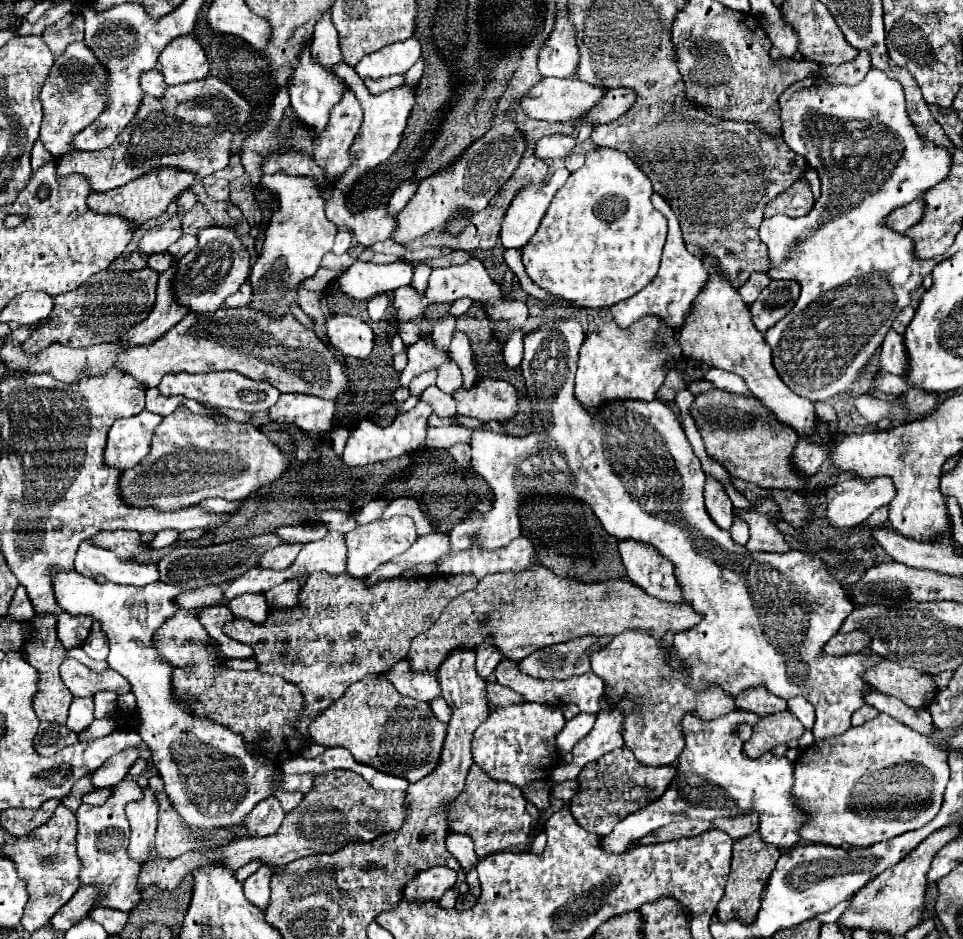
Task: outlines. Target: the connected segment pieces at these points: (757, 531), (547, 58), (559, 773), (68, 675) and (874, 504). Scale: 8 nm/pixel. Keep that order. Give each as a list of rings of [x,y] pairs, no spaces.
[[[760,499],[758,503],[754,503],[756,511],[738,511],[744,521],[750,527],[750,541],[748,541],[748,549],[750,551],[772,551],[772,553],[786,553],[790,551],[790,547],[786,545],[782,533],[778,531],[778,527],[770,521],[770,517],[778,517],[778,509],[776,503],[772,499]]]
[[[562,9],[562,15],[556,15],[550,37],[544,41],[538,53],[538,71],[542,77],[572,77],[578,57],[572,23]]]
[[[606,709],[598,713],[598,719],[592,727],[592,731],[574,745],[572,749],[572,761],[568,765],[558,765],[556,773],[552,773],[552,781],[572,781],[580,769],[602,757],[604,753],[622,747],[622,713],[620,709]]]
[[[66,657],[60,665],[60,675],[64,685],[78,697],[88,697],[98,691],[114,691],[118,695],[130,691],[130,683],[116,673],[114,669],[106,669],[102,673],[94,673],[80,661]]]
[[[888,479],[876,481],[840,481],[830,485],[826,497],[826,521],[836,529],[850,529],[866,521],[876,509],[888,505],[894,497],[894,485]]]

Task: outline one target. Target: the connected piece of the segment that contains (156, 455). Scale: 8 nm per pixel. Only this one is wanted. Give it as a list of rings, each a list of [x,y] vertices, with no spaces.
[[[178,407],[172,415],[164,417],[162,423],[156,427],[150,453],[132,469],[122,471],[118,481],[118,495],[130,507],[154,507],[160,511],[190,507],[208,497],[242,501],[262,485],[274,483],[286,471],[288,461],[290,457],[284,455],[274,443],[270,443],[268,437],[256,425],[236,421],[218,423],[202,415],[194,415],[188,407]]]

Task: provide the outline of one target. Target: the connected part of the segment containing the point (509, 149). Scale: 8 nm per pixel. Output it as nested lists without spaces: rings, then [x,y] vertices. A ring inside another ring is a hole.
[[[502,123],[500,129],[490,129],[468,151],[464,151],[464,155],[452,167],[424,179],[418,185],[418,191],[414,193],[414,197],[398,213],[396,217],[398,225],[392,231],[390,239],[404,245],[426,233],[444,229],[446,221],[458,211],[476,213],[484,209],[488,201],[498,193],[500,185],[504,185],[504,181],[508,181],[508,177],[514,173],[522,153],[524,153],[524,139],[514,123]]]

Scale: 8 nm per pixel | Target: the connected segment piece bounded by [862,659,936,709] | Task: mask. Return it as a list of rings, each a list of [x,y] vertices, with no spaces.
[[[888,659],[880,661],[870,671],[864,671],[862,677],[870,687],[898,697],[912,709],[926,709],[936,695],[932,675],[912,667],[900,667],[898,663]]]

